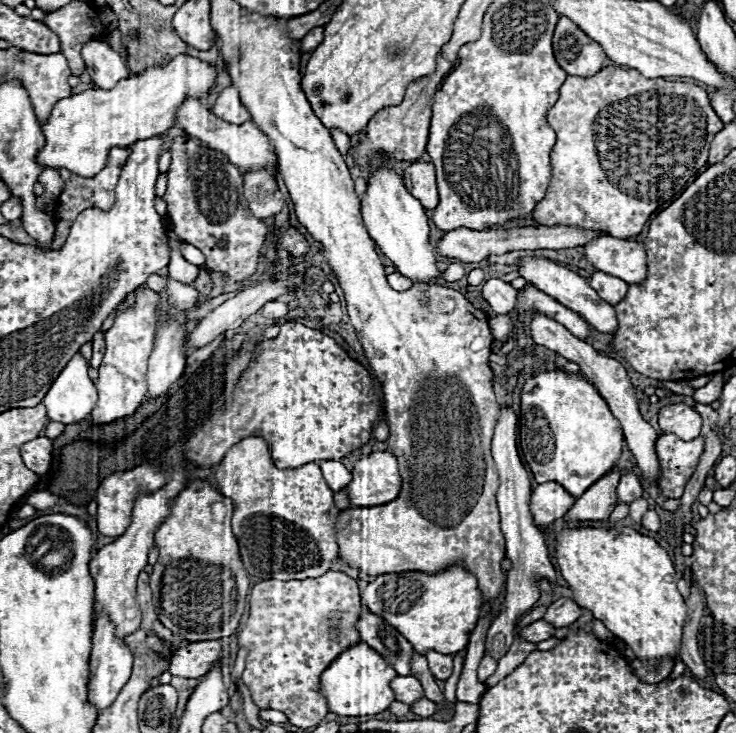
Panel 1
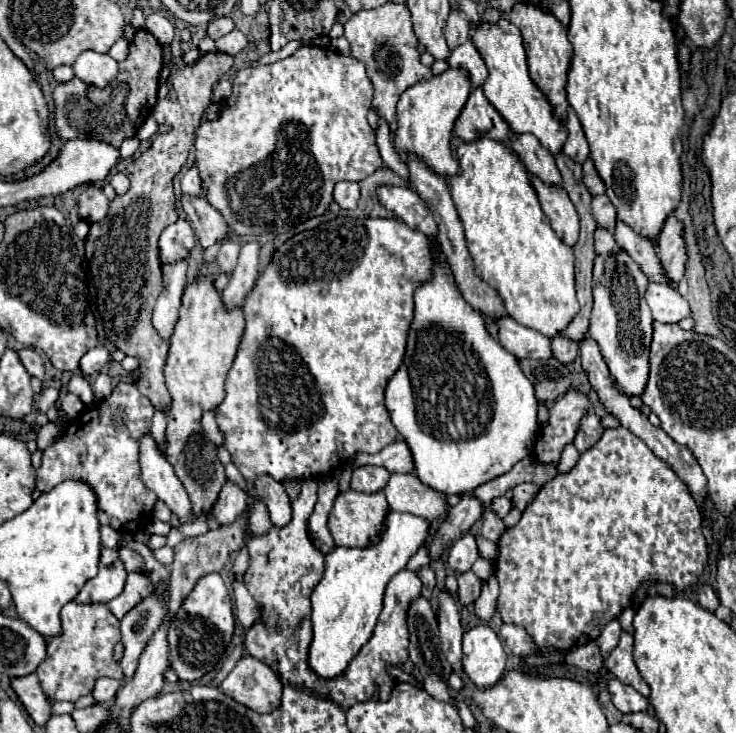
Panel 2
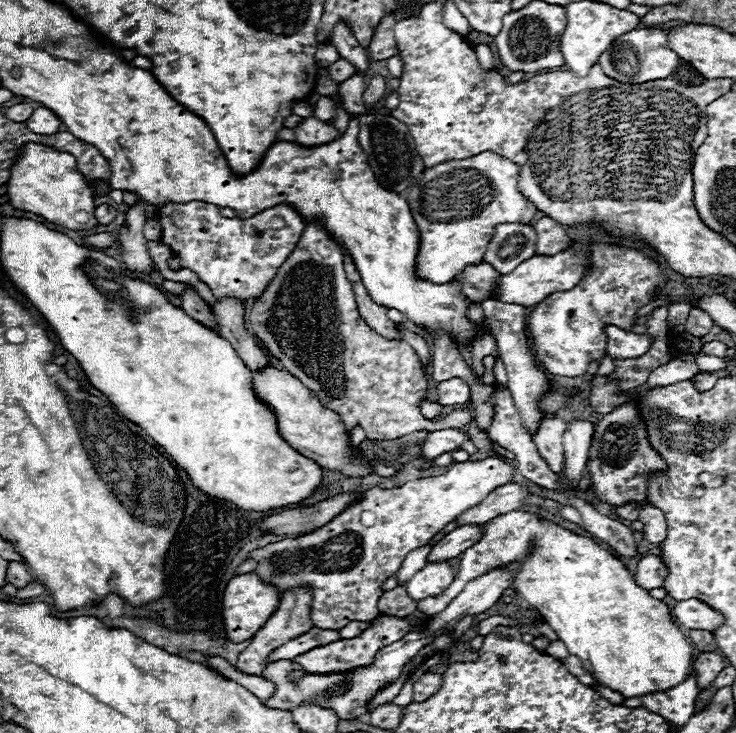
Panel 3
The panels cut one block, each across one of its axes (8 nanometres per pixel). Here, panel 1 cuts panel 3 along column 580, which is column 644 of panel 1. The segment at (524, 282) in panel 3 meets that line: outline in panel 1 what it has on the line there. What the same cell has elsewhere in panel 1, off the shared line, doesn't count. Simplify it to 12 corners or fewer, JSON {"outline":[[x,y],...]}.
{"outline":[[610,234],[594,238],[584,258],[628,284],[646,278],[646,250]]}

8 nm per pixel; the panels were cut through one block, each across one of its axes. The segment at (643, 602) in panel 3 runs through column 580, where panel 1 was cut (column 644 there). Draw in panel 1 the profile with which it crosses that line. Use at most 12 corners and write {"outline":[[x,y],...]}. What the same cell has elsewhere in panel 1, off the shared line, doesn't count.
{"outline":[[564,528],[572,598],[638,660],[678,660],[686,604],[632,528]]}

